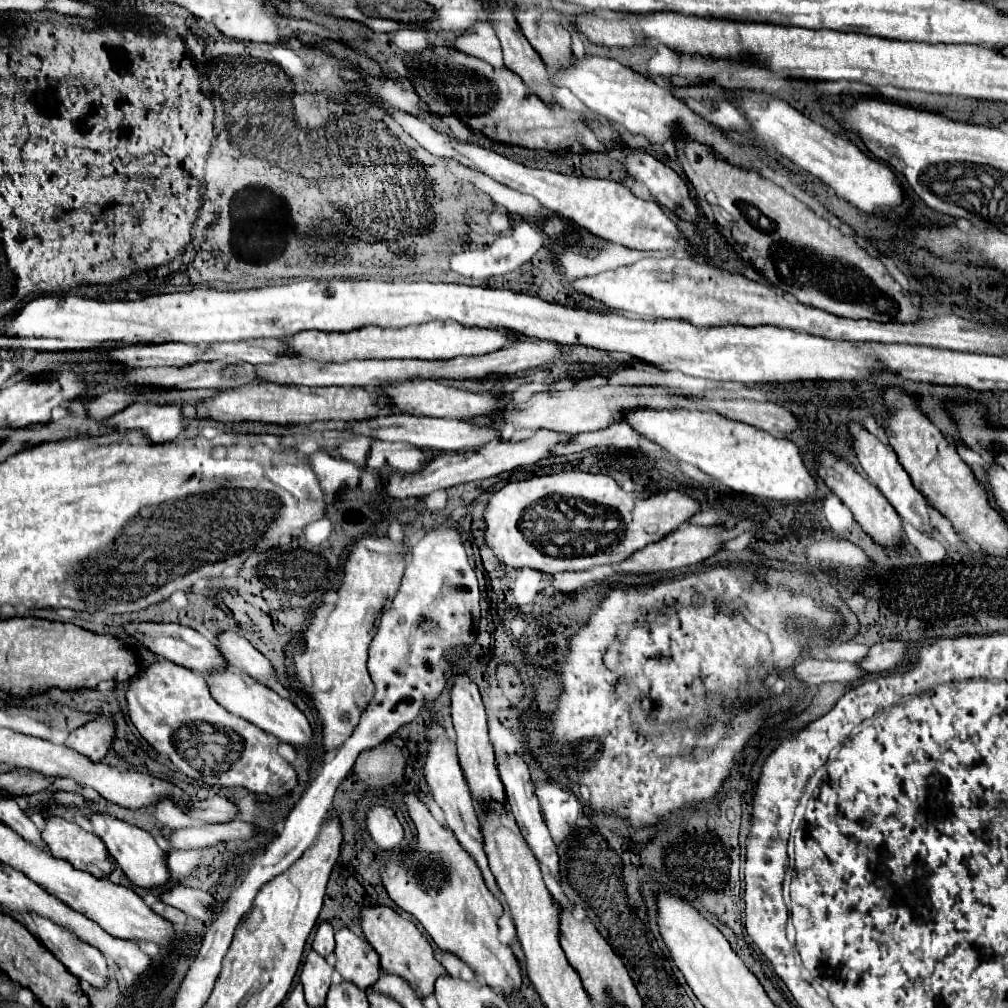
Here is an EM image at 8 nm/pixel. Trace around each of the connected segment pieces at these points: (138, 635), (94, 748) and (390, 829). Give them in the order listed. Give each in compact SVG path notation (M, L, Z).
M131 621L131 623L125 623L123 629L125 629L127 637L137 639L145 649L149 649L155 655L161 655L161 657L165 657L177 665L183 665L191 671L209 673L215 667L225 665L223 659L219 659L219 653L215 651L215 643L205 639L201 633L197 633L191 627L177 625L177 623L137 623L137 621Z
M95 719L75 729L67 737L65 747L89 757L91 761L101 761L105 753L111 749L113 735L115 735L113 719L105 719L105 723L101 723L101 719Z
M373 807L367 811L367 831L383 851L391 851L403 841L403 827L387 807Z

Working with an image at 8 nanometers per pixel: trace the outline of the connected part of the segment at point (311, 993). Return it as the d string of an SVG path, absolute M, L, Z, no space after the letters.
M311 949L301 969L301 983L305 987L305 1001L309 1007L317 1007L325 1003L331 985L331 973L333 967Z

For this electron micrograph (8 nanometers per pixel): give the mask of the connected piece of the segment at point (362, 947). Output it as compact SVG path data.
M339 929L335 933L335 969L345 981L355 983L359 989L367 989L379 979L379 955L363 939L349 929Z

